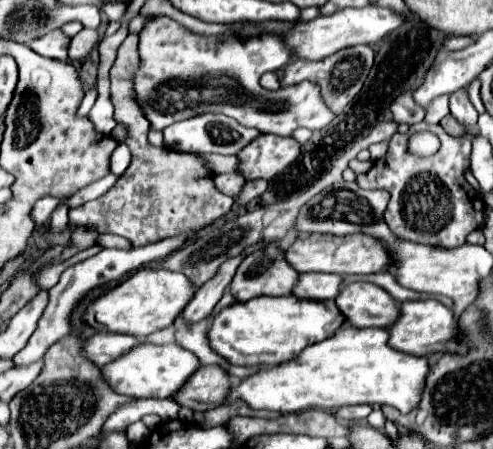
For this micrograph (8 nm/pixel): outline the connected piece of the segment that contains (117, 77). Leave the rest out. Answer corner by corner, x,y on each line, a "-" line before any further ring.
128,34
118,50
118,58
110,70
112,80
112,104
114,118
126,128
124,144
132,152
132,164
116,180
116,184
100,198
74,208
68,216
74,224
92,226
98,234
118,234
130,244
146,246
162,238
176,236
184,230
198,230
212,224
220,216
228,214
234,200
222,194
214,184
214,170
194,154
182,154
168,148
156,148
148,142
150,122
142,116
140,106
134,100
134,90
130,78
138,68
138,36

